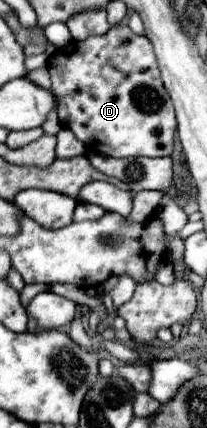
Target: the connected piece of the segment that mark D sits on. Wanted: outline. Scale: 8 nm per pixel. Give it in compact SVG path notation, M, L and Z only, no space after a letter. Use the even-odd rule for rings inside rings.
M127 25L111 27L105 35L95 35L85 41L73 41L69 43L69 47L57 51L49 59L49 73L53 81L51 91L57 95L59 101L59 123L69 127L89 151L113 157L155 157L153 153L173 153L177 119L169 93L161 83L157 59L147 37L135 35Z

